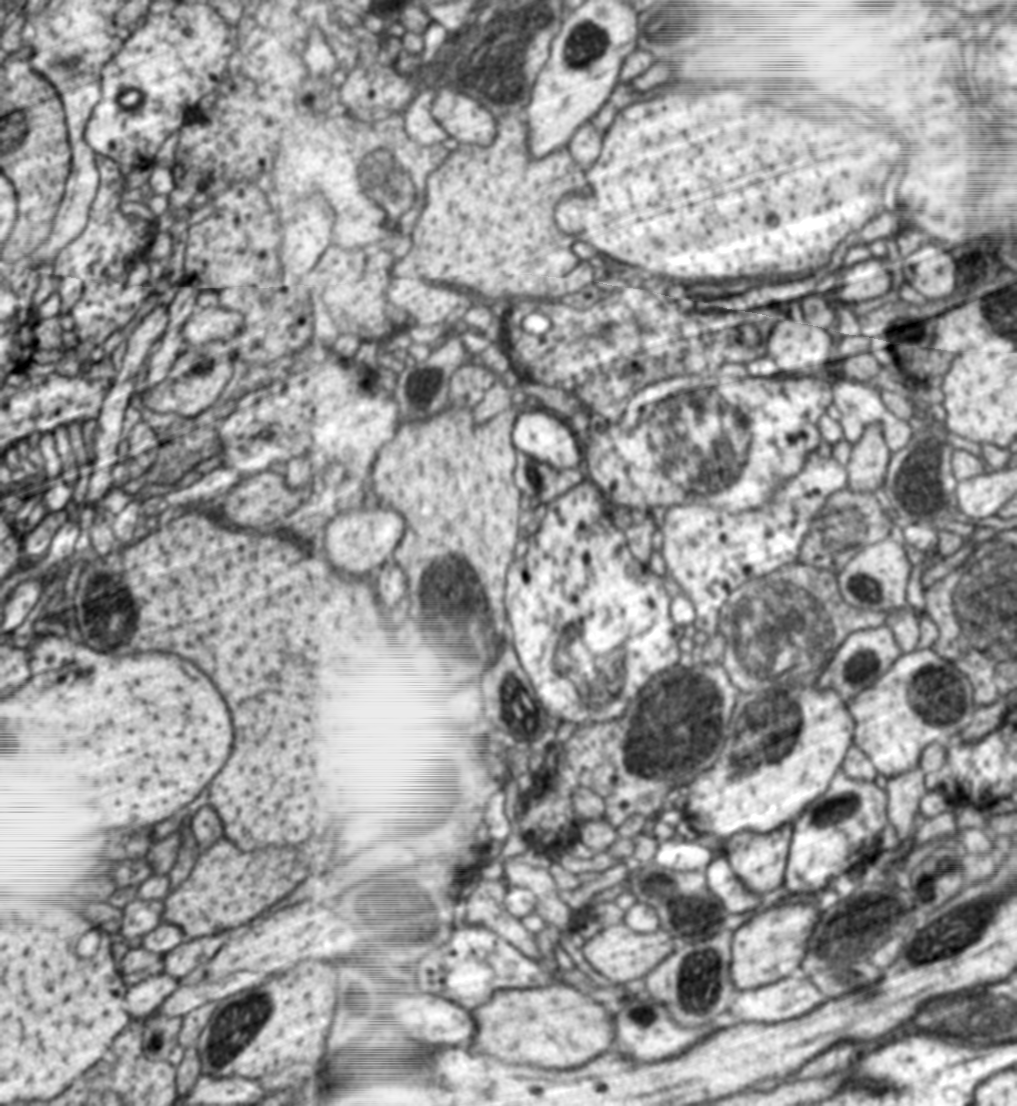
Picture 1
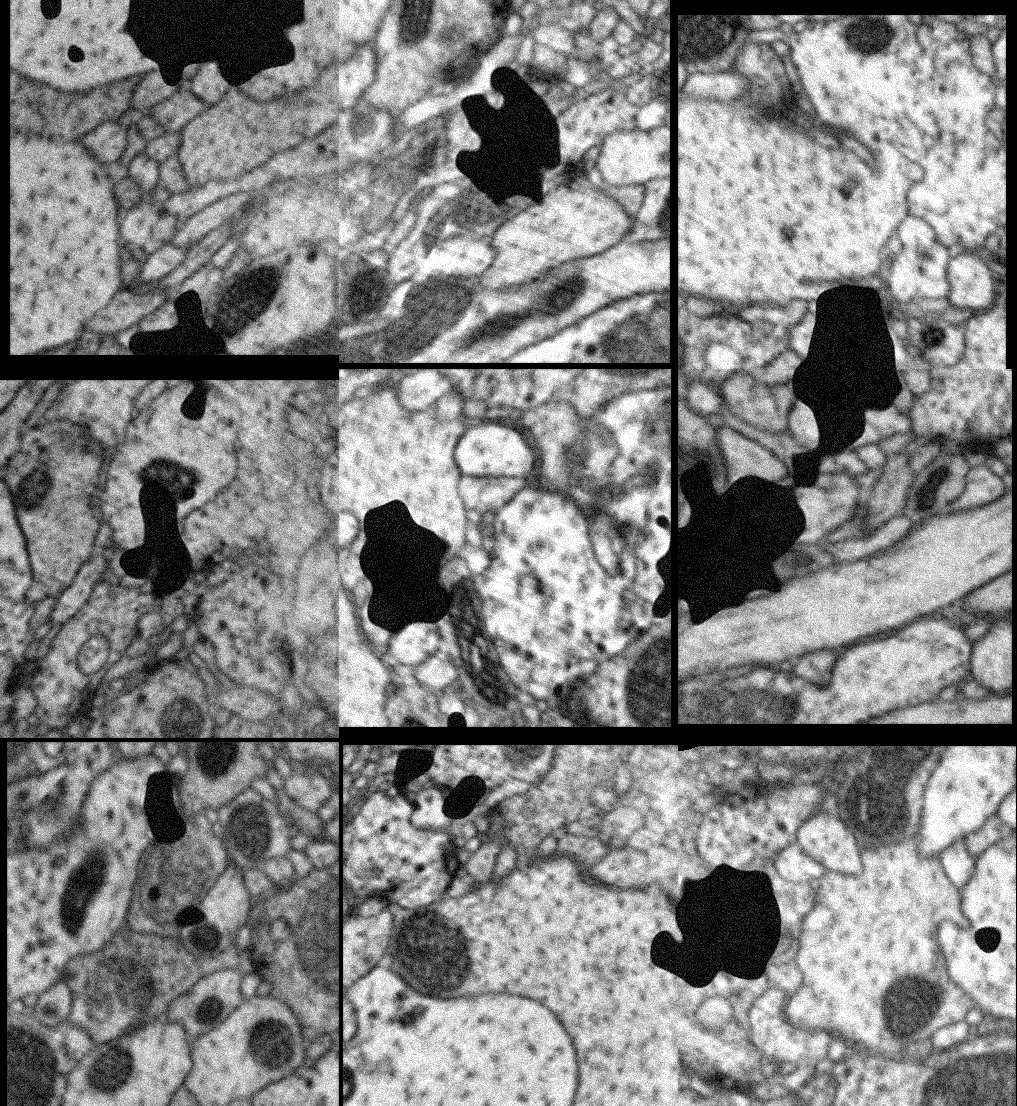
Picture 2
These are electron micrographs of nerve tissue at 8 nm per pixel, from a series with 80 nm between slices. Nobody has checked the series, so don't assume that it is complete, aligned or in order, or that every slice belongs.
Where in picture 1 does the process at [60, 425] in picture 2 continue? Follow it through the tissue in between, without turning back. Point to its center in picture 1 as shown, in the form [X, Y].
[27, 139]

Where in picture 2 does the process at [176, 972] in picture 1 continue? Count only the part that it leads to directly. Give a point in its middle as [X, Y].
[192, 230]

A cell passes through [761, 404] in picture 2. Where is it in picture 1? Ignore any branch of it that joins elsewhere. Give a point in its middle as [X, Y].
[761, 860]

